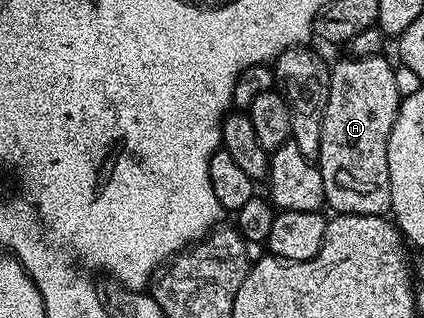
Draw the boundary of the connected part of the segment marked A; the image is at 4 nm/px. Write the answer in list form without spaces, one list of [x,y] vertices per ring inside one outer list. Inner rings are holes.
[[[345,55],[345,60],[340,60],[330,68],[330,79],[328,81],[328,101],[326,110],[322,118],[322,142],[320,143],[320,154],[318,157],[318,167],[322,174],[324,183],[324,199],[327,207],[336,214],[362,214],[363,216],[384,216],[391,209],[392,199],[390,198],[390,170],[388,169],[388,139],[390,130],[394,126],[394,118],[400,109],[402,97],[398,94],[398,85],[394,82],[396,68],[390,61],[384,60],[383,55],[378,56],[354,56]]]

